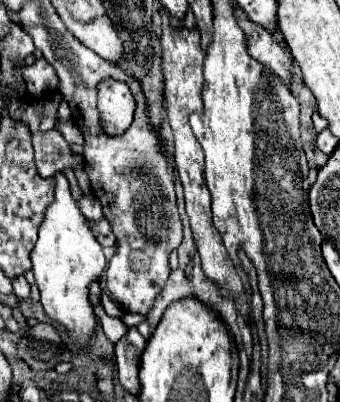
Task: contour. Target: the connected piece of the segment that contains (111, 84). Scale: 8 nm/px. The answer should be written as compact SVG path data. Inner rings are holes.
M103 80L97 88L97 108L101 128L109 134L123 134L133 122L135 100L123 82Z

